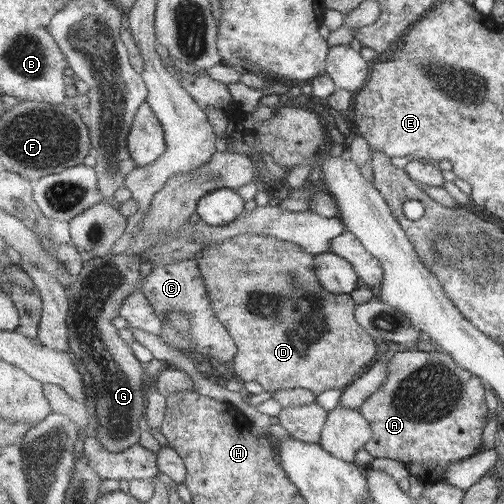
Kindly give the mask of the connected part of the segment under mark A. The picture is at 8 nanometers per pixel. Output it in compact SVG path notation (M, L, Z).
M397 348L389 354L389 376L375 394L365 400L359 409L373 429L371 440L365 449L377 458L391 458L403 462L409 472L425 485L443 482L453 462L461 462L483 451L483 430L487 426L487 402L484 380L457 364L451 354L421 352Z

